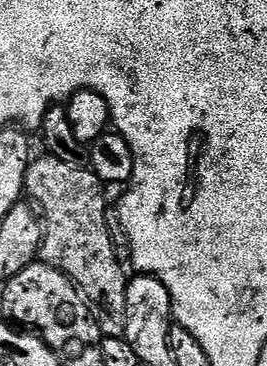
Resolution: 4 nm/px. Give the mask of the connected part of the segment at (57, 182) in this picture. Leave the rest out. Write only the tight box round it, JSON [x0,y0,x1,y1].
[26,156,129,338]

